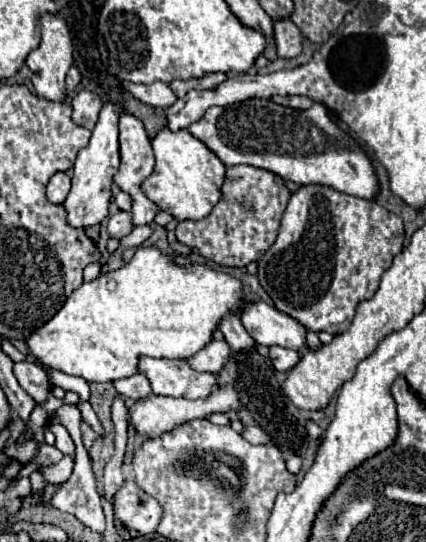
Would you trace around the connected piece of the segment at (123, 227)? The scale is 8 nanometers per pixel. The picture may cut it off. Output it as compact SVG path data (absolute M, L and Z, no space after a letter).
M116 212L114 216L108 218L108 224L106 224L106 232L110 238L124 238L128 236L132 230L132 214L130 212Z

